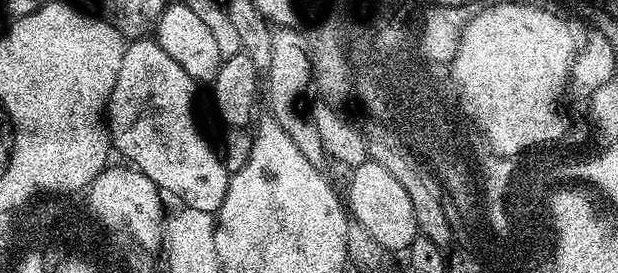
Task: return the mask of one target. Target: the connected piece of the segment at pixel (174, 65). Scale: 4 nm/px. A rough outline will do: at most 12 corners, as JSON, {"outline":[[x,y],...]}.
{"outline":[[152,36],[129,41],[111,145],[165,195],[219,215],[229,173],[197,83]]}

